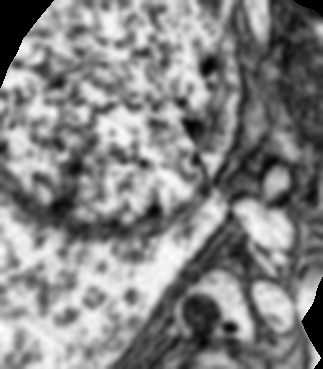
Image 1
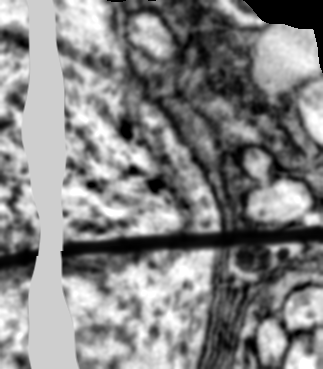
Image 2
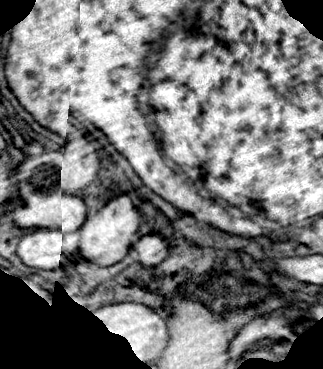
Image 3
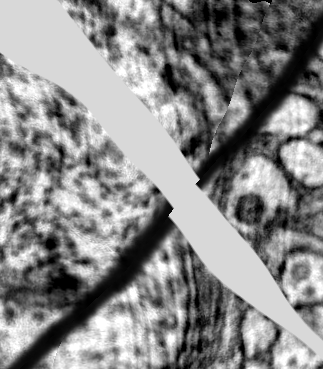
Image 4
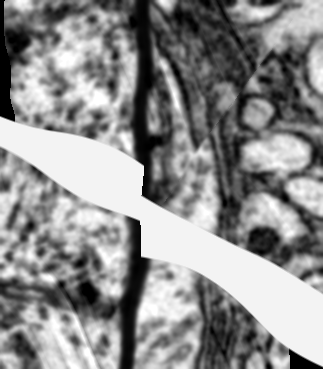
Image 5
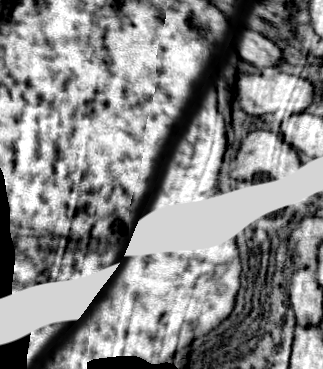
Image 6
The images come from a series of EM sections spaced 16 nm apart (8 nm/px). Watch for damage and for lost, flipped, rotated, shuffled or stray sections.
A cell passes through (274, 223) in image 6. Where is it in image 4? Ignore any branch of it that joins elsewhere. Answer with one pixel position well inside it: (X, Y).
(255, 196)

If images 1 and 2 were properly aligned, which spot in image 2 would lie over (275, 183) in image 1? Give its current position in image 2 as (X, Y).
(260, 166)

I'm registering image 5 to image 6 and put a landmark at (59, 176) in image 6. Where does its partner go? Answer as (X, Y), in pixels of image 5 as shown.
(28, 243)

